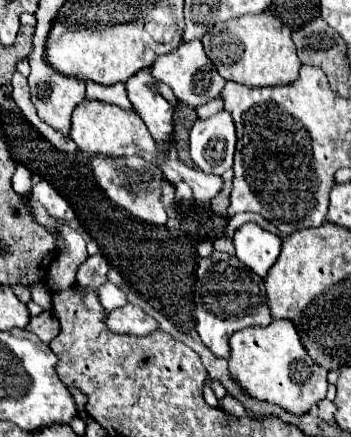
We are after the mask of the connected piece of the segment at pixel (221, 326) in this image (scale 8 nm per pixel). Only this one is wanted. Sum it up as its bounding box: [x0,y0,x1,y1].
[194,252,272,358]

